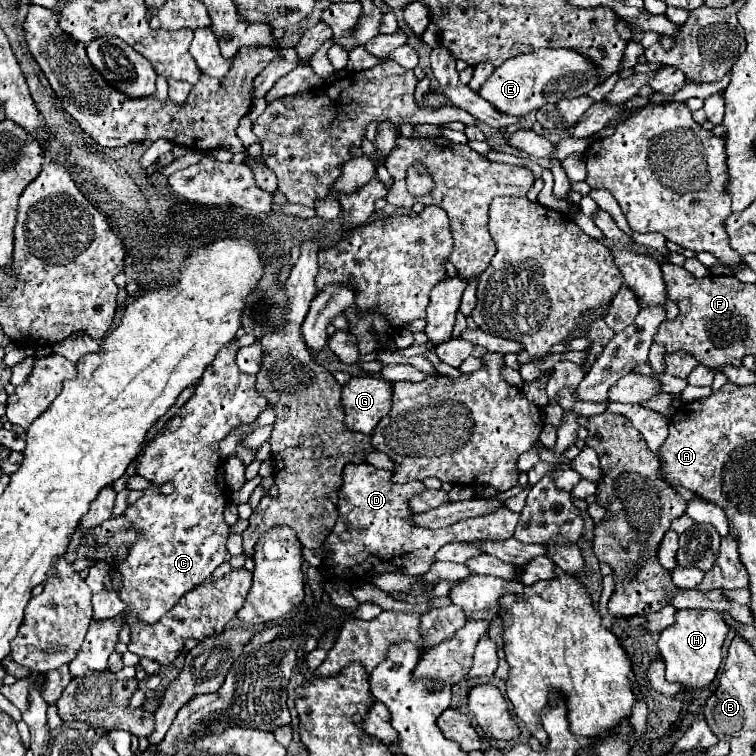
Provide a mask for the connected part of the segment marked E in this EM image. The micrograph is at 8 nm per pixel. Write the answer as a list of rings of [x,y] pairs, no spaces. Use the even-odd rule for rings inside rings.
[[[536,50],[506,60],[492,72],[488,82],[482,84],[478,96],[488,100],[498,112],[512,116],[526,116],[544,104],[560,102],[564,98],[576,98],[588,94],[598,84],[598,68],[572,50]]]

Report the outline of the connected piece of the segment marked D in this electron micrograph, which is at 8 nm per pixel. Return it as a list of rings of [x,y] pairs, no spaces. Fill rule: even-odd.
[[[366,462],[346,464],[336,504],[338,520],[324,542],[324,548],[328,550],[324,566],[334,566],[334,574],[342,574],[344,568],[350,568],[356,576],[362,578],[384,572],[420,576],[430,570],[430,566],[436,562],[434,554],[444,544],[460,540],[486,540],[480,536],[488,536],[488,540],[504,540],[512,536],[520,520],[520,514],[510,512],[508,508],[500,508],[498,512],[460,520],[452,526],[438,530],[418,528],[410,522],[412,512],[408,508],[408,500],[420,494],[424,490],[424,484],[416,480],[408,484],[392,484],[390,478],[390,470],[380,470]]]

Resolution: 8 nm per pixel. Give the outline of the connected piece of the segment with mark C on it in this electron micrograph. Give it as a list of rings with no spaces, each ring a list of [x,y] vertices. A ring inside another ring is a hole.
[[[230,340],[230,344],[224,346],[216,354],[214,362],[204,370],[204,376],[198,382],[190,400],[170,420],[166,420],[166,424],[154,434],[152,442],[146,444],[142,456],[138,456],[138,460],[136,460],[136,474],[146,478],[150,482],[150,486],[144,490],[144,494],[134,504],[128,504],[128,508],[124,512],[124,516],[132,524],[132,528],[140,532],[140,538],[134,544],[130,544],[128,556],[114,566],[122,576],[118,598],[122,602],[126,602],[126,608],[116,618],[90,622],[90,628],[84,638],[84,644],[80,646],[80,652],[68,664],[74,678],[84,676],[88,670],[106,670],[108,656],[114,652],[114,648],[118,644],[118,634],[120,634],[122,626],[126,624],[128,614],[136,614],[140,618],[140,622],[144,622],[144,624],[156,624],[160,620],[160,616],[166,614],[186,592],[200,586],[204,580],[210,578],[210,574],[220,564],[230,560],[230,554],[226,550],[230,526],[224,522],[224,508],[230,502],[230,496],[224,491],[226,488],[226,478],[224,478],[226,458],[220,456],[218,444],[232,432],[232,428],[256,422],[260,412],[268,404],[266,398],[260,396],[256,390],[256,376],[244,374],[244,372],[240,372],[240,368],[236,368],[238,348],[240,346],[236,344],[236,340]],[[166,482],[174,484],[172,494],[160,492],[160,486]]]

